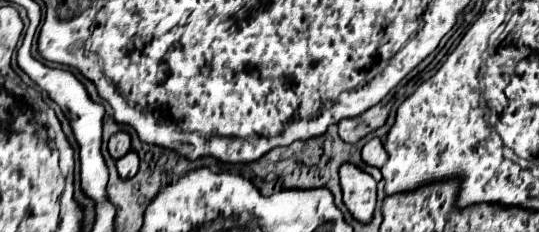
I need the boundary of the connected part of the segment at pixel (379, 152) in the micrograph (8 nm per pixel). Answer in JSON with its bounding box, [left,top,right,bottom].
[362,137,388,169]

